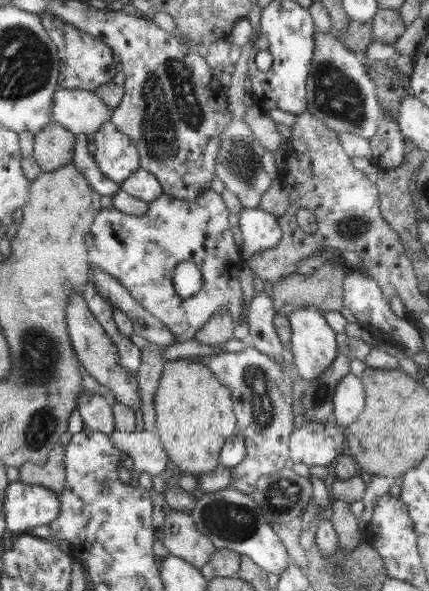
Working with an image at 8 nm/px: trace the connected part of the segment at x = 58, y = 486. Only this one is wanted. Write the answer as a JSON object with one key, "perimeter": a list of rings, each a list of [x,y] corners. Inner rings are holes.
{"perimeter":[[[57,443],[49,453],[44,465],[23,463],[19,469],[19,481],[26,484],[37,484],[59,494],[64,491],[66,466],[65,445]]]}

